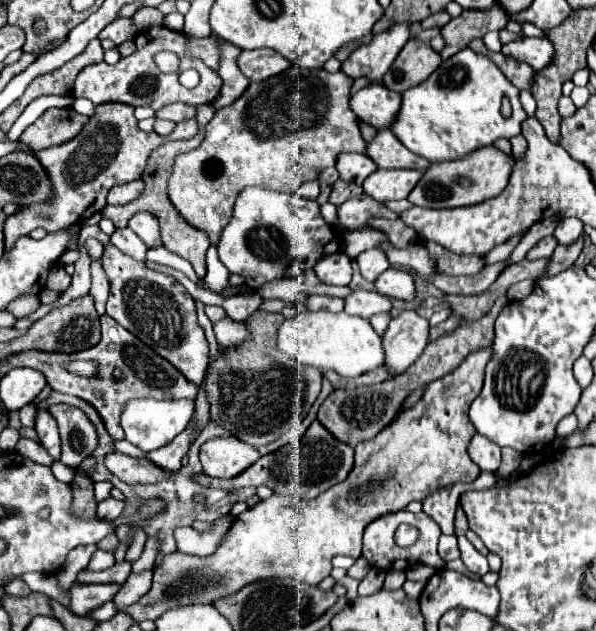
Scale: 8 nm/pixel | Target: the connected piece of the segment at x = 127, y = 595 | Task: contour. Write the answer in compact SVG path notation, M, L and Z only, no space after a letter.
M144 570L140 574L130 574L128 580L122 584L122 588L118 590L118 594L114 596L114 602L118 606L118 610L138 602L148 590L150 590L150 584L152 584L152 570Z

